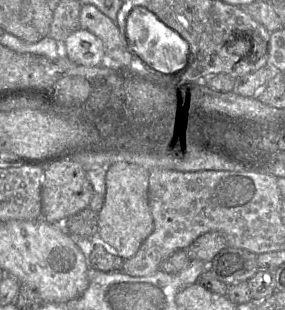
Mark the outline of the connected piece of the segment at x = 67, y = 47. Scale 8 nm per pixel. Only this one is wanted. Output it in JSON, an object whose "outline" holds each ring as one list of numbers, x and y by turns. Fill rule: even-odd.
{"outline":[[80,27,62,43,62,53,70,61,88,67,106,62,105,47,101,39]]}

